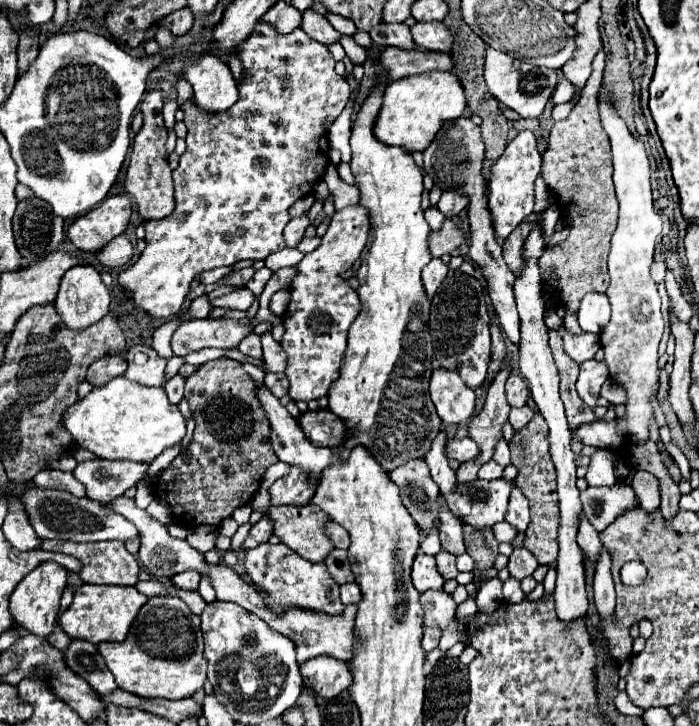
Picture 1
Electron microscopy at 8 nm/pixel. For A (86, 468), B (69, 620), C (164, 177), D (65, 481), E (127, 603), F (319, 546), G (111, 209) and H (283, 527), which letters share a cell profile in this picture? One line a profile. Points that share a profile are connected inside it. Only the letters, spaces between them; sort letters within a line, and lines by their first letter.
A
B E
C
D
F H
G

